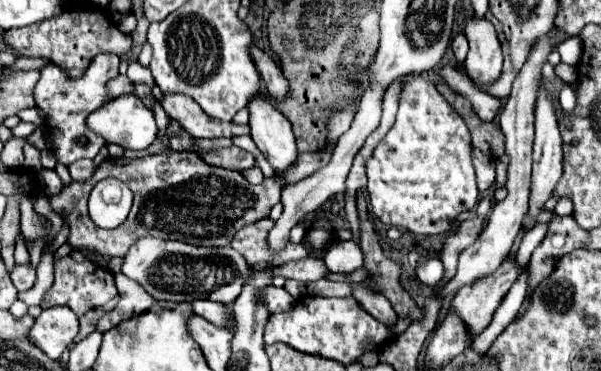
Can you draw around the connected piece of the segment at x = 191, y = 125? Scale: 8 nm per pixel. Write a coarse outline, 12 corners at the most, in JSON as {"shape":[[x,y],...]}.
{"shape":[[189,95],[159,103],[197,139],[249,135],[249,125],[213,119]]}

